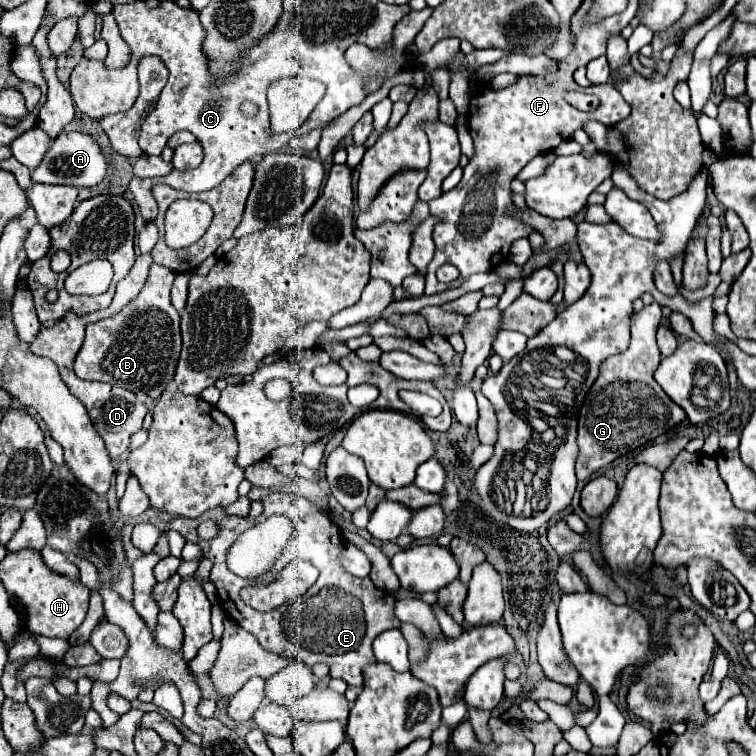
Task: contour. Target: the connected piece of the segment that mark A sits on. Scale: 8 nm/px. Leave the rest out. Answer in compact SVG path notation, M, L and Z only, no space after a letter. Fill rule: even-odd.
M70 131L60 133L50 151L44 155L38 169L32 173L34 183L54 183L54 185L72 185L72 187L94 187L106 177L108 161L92 135Z

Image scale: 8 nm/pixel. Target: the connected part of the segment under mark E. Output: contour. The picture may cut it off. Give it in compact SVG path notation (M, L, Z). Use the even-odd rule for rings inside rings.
M270 493L262 499L262 505L264 505L264 513L254 521L250 521L248 517L226 517L224 511L220 507L216 507L216 509L206 511L198 519L174 517L168 523L168 527L180 531L180 535L184 535L186 541L200 545L204 557L208 557L214 563L210 579L214 581L214 585L218 589L218 599L220 599L222 611L228 617L232 617L234 621L238 621L238 625L242 625L246 631L250 631L266 651L272 651L272 653L276 653L280 657L288 657L288 659L300 659L310 667L316 663L326 663L330 667L332 677L340 677L348 685L362 689L362 685L364 685L362 669L370 663L376 663L376 657L372 651L372 641L382 631L400 627L400 619L394 615L394 605L398 599L394 599L394 595L390 595L382 589L376 589L368 577L358 579L358 577L346 573L346 569L342 569L342 565L338 563L336 557L338 557L338 549L344 543L344 537L342 537L340 527L330 519L328 513L320 511L316 505L312 505L306 499L300 499L296 495L286 495L286 493ZM272 515L286 515L292 521L292 537L288 539L286 547L282 549L282 555L270 571L266 571L264 575L260 575L256 579L238 577L236 573L232 573L226 567L228 549L238 539L238 535L242 535L246 529L250 529L252 525L258 525L260 521L264 521ZM208 519L216 521L220 531L214 539L204 541L196 535L196 529L202 521L208 521ZM293 559L310 561L320 571L318 581L310 587L314 591L308 589L306 595L292 599L268 613L256 611L240 599L238 593L246 585L274 581Z

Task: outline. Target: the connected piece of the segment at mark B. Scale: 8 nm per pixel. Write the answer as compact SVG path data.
M152 263L144 289L120 313L90 323L86 327L84 345L76 357L74 371L80 379L104 381L128 391L144 391L150 397L160 397L174 377L180 357L180 315L170 303L170 287L174 273L158 263Z

